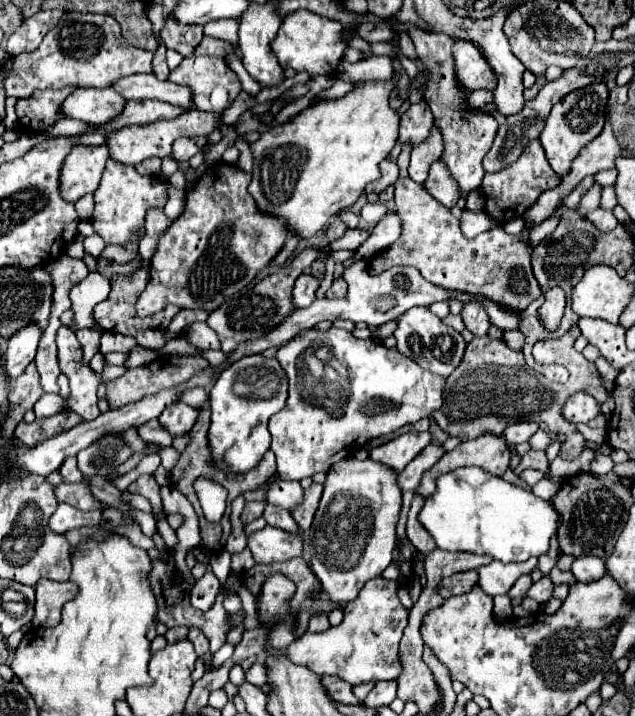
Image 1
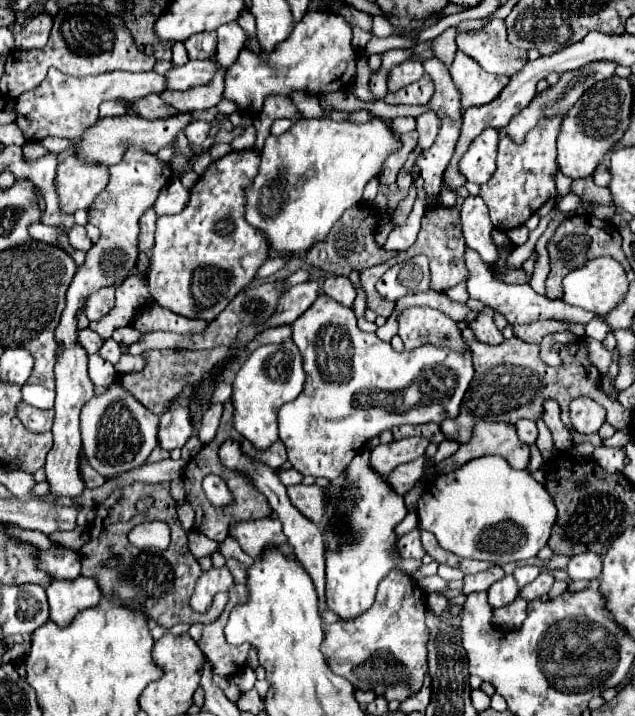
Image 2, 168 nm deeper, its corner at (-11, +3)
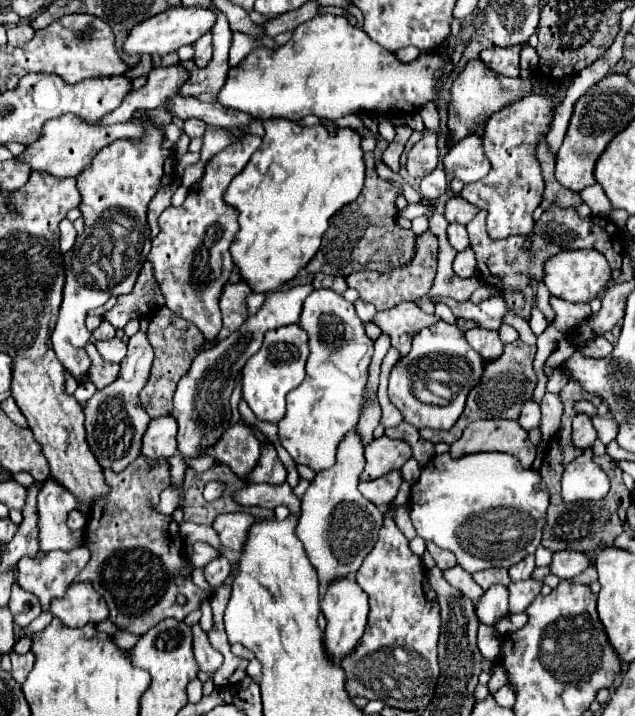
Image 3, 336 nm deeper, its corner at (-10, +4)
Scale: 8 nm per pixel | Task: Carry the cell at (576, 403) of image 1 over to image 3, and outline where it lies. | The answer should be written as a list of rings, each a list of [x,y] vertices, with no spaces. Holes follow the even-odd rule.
[[[579,413],[573,419],[573,445],[577,449],[587,449],[593,445],[595,439],[597,439],[597,431],[591,425],[591,417],[585,413]]]

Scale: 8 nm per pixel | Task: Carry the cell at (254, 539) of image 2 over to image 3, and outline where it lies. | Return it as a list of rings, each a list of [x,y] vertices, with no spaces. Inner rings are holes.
[[[227,513],[227,515],[215,517],[213,529],[219,535],[221,547],[241,551],[243,541],[247,539],[247,531],[253,523],[255,523],[255,517],[249,513]]]

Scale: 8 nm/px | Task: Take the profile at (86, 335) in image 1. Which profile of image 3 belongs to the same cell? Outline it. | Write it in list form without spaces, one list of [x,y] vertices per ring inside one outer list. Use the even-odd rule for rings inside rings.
[[[145,261],[137,277],[135,289],[129,295],[117,297],[117,305],[109,313],[105,313],[105,319],[117,329],[123,329],[131,319],[149,315],[157,307],[163,307],[163,295],[159,285],[155,285],[151,263]]]

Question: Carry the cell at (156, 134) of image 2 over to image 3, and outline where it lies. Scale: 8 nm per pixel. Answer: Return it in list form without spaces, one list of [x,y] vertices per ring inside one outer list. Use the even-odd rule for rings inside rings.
[[[63,115],[59,119],[51,119],[47,121],[47,125],[43,125],[43,133],[39,137],[39,141],[33,141],[31,145],[25,147],[25,151],[15,157],[17,161],[23,161],[25,165],[29,165],[33,171],[41,171],[41,173],[51,173],[53,177],[77,177],[95,157],[95,153],[99,153],[99,149],[103,149],[105,145],[109,145],[115,139],[133,139],[133,137],[141,137],[143,135],[143,125],[135,125],[135,123],[117,123],[117,125],[107,125],[101,127],[99,123],[83,123],[79,117],[75,115]]]

